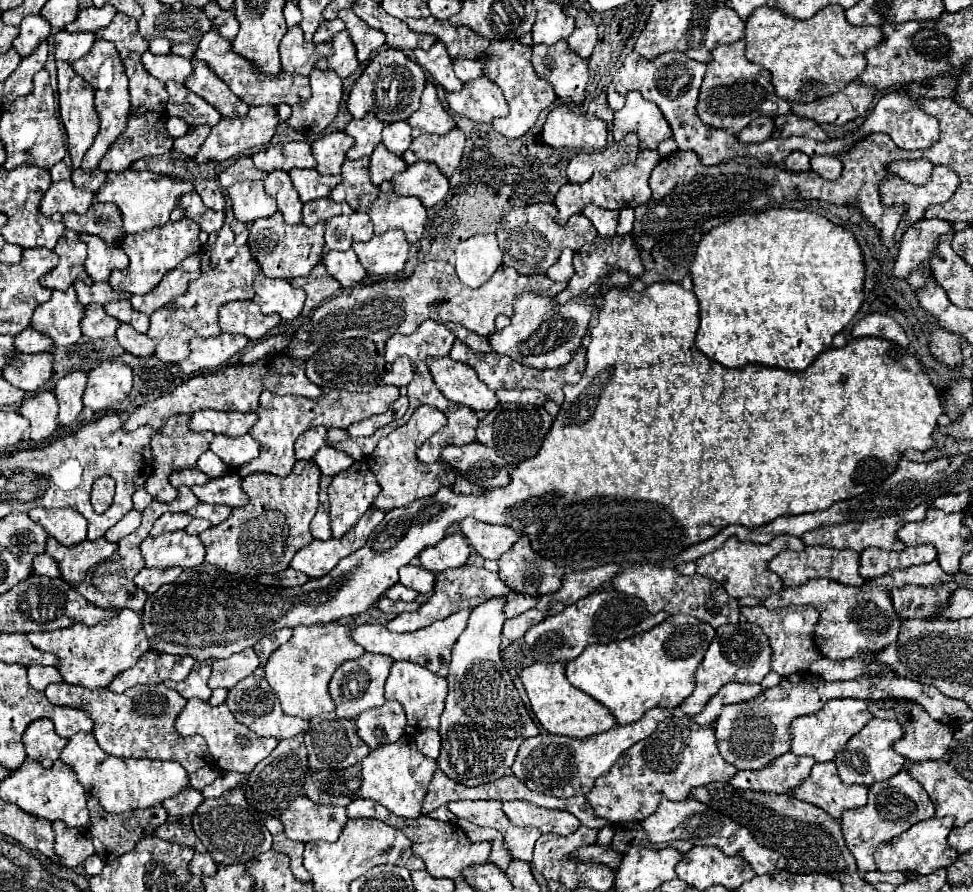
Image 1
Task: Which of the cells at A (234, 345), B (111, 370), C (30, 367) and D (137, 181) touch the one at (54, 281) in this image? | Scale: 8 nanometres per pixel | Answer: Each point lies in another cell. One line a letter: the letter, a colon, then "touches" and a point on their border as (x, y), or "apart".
A: apart
B: apart
C: apart
D: apart

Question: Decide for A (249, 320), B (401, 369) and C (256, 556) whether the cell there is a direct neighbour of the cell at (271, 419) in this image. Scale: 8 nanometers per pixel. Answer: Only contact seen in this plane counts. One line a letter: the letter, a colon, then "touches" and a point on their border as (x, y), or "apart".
A: apart
B: touches (390, 384)
C: touches (271, 473)

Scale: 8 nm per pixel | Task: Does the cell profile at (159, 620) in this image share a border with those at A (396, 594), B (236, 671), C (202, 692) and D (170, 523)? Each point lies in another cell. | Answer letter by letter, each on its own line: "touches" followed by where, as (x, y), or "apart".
A: touches (391, 587)
B: touches (232, 654)
C: touches (205, 659)
D: apart

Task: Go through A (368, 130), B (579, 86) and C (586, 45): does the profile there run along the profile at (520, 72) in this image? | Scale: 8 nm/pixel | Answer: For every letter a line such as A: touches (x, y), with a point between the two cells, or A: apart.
A: apart
B: touches (538, 76)
C: apart

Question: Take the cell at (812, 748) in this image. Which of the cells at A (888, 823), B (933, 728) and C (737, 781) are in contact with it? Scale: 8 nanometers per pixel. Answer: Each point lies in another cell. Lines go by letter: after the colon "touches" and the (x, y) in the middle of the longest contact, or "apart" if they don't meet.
A: apart
B: touches (868, 708)
C: touches (803, 755)

